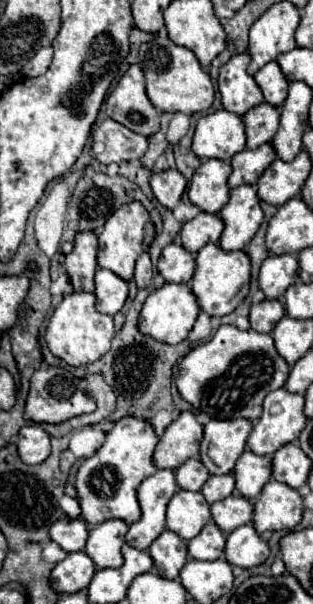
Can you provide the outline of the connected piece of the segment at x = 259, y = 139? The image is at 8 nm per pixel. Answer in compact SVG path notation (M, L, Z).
M261 103L243 115L243 125L247 149L257 149L263 143L271 143L279 127L279 109L269 103Z

